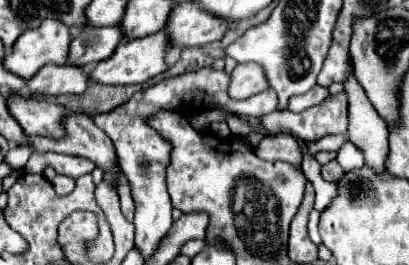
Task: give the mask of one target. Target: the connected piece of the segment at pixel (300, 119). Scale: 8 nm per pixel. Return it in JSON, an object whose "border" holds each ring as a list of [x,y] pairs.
{"border":[[[345,92],[337,96],[327,96],[321,104],[305,112],[271,112],[261,120],[261,126],[271,132],[289,128],[293,134],[301,136],[305,142],[317,142],[329,134],[345,134]]]}

